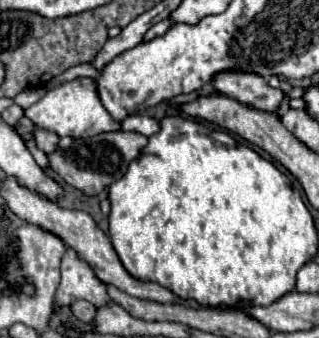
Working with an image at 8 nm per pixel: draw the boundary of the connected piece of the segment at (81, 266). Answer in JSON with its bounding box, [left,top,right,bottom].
[55,249,111,309]

